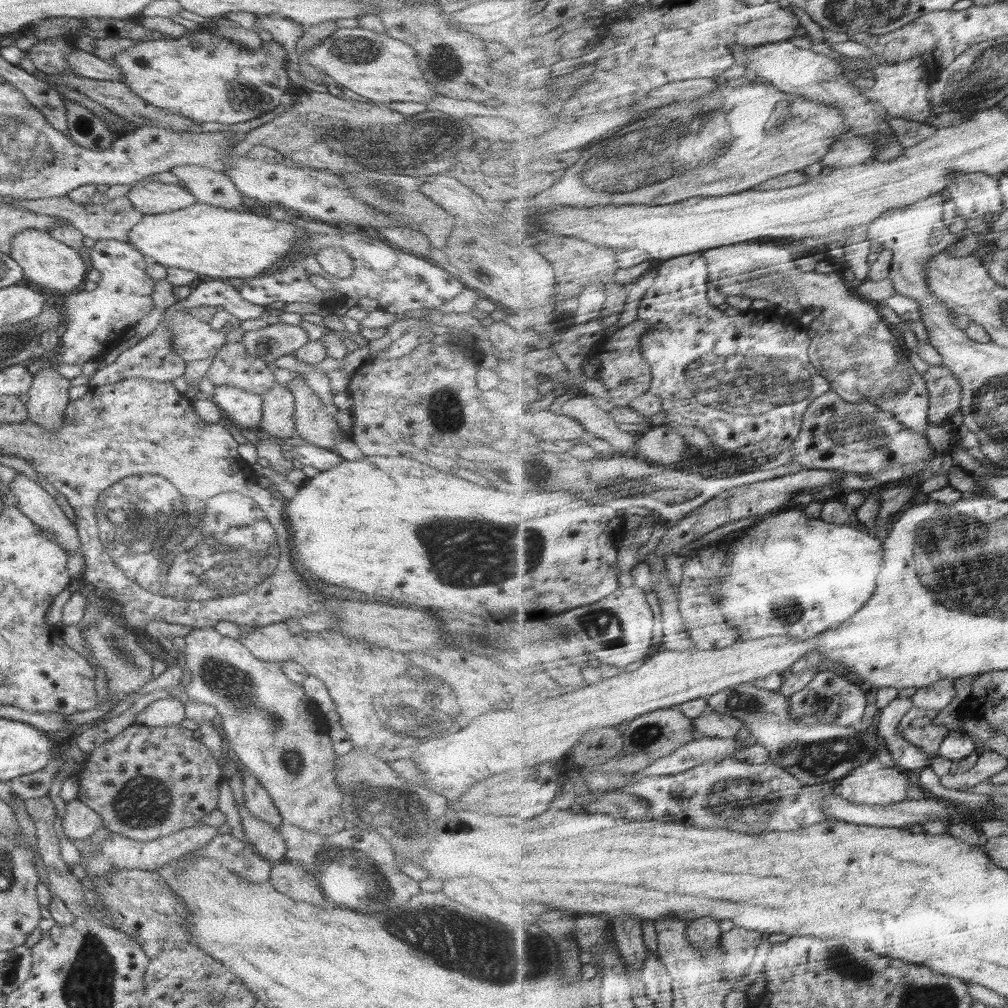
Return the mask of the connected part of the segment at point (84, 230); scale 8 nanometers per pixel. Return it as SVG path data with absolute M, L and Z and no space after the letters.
M67 196L34 200L18 199L17 201L12 201L9 205L23 208L36 214L47 214L48 216L65 219L84 236L88 236L88 238L92 238L95 241L106 239L128 243L130 230L143 219L143 214L137 208L134 208L134 205L126 196L117 196L106 204L95 205L81 205L72 202Z

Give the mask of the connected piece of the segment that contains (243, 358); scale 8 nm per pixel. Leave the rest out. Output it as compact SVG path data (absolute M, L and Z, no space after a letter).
M239 342L224 343L205 374L217 386L235 386L263 394L275 383L275 376L264 359L251 355Z

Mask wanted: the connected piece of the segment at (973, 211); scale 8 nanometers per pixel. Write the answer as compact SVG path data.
M985 172L955 174L955 177L957 180L950 185L950 190L960 214L968 220L1005 209L1005 196L1000 192L998 177Z

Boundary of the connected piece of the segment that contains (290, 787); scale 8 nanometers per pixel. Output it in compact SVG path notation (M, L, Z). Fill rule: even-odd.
M214 627L194 628L185 636L186 666L191 680L185 686L192 702L204 702L216 708L222 718L221 733L228 739L232 752L267 790L284 821L314 834L328 836L344 829L341 811L342 791L337 785L337 754L328 734L320 734L320 724L310 710L305 690L292 682L279 663L256 658L238 639L222 636Z

